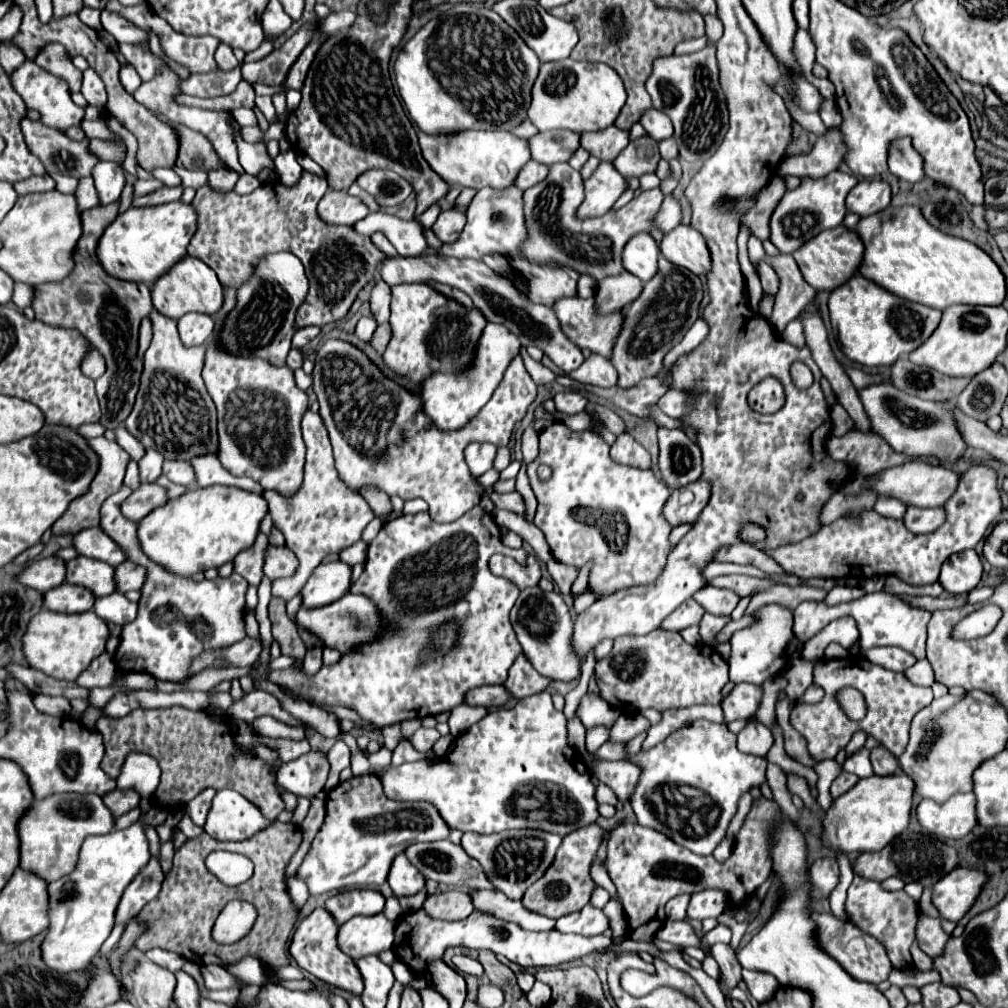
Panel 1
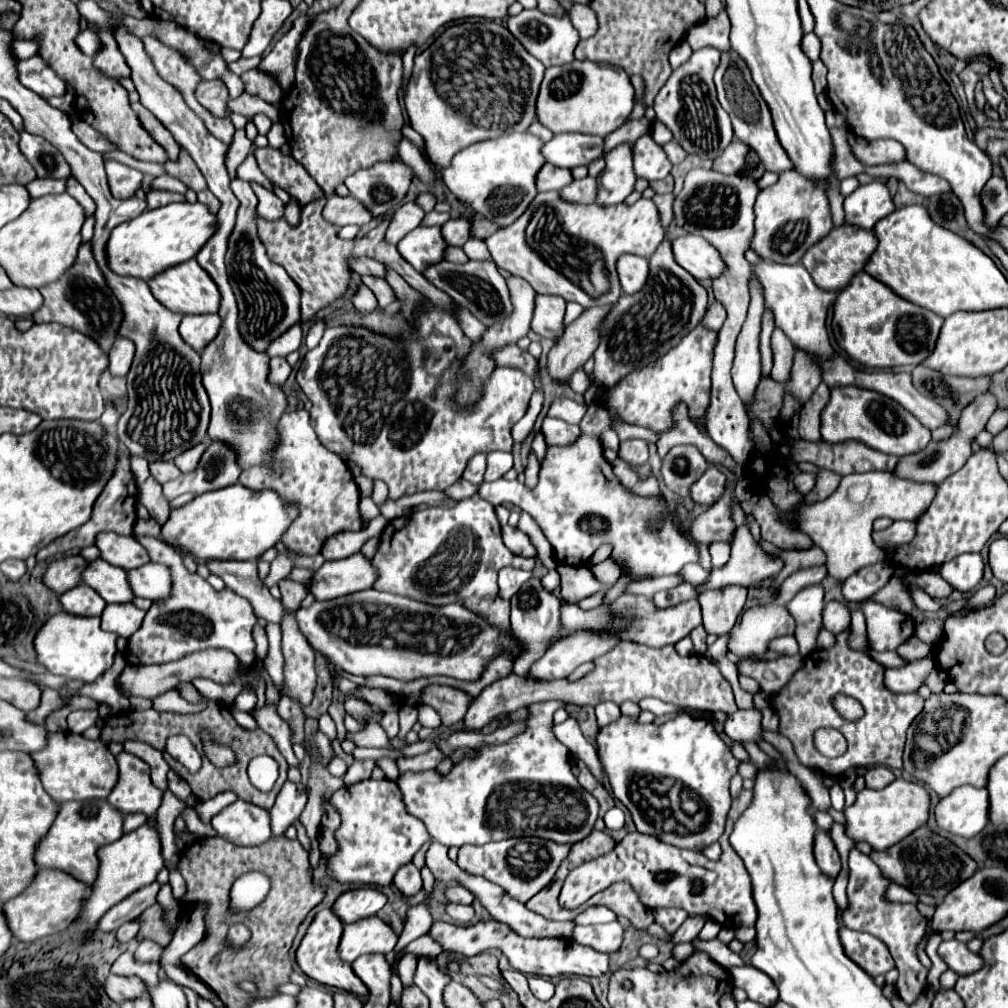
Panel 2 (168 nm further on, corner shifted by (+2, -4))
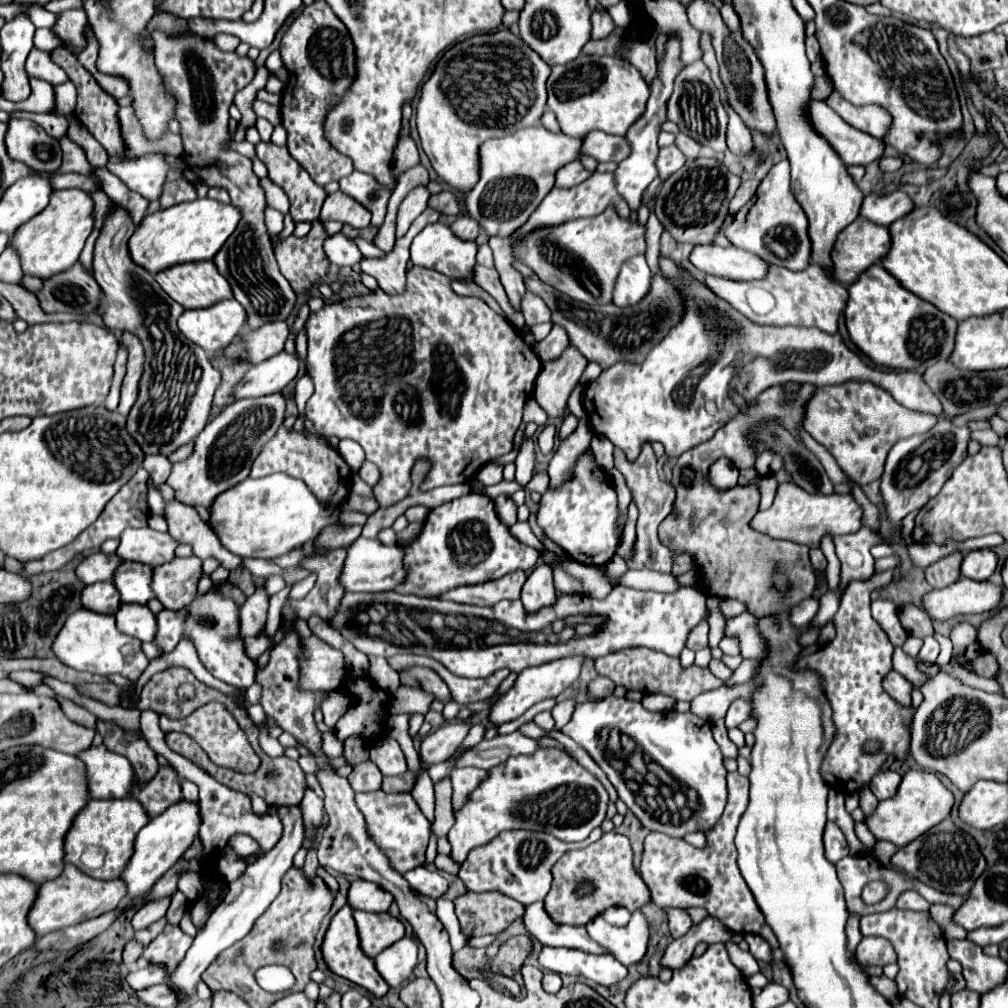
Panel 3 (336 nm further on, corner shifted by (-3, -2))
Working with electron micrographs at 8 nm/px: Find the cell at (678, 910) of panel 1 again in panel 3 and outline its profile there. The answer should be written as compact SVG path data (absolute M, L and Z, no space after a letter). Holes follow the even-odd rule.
M666 909L666 913L668 913L670 935L674 939L682 937L692 927L692 921L690 921L690 917L688 917L688 913L684 909Z

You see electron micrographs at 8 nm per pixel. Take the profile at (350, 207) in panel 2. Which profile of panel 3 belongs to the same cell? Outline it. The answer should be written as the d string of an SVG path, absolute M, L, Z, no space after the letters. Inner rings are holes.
M336 191L326 197L326 201L322 205L320 219L324 219L324 221L334 219L334 221L350 225L354 229L364 229L370 225L368 211L342 191Z

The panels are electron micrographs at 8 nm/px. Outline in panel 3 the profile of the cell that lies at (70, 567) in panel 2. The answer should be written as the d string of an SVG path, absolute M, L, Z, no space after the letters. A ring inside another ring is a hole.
M96 551L92 555L88 555L76 569L76 575L80 575L80 581L90 585L90 583L98 583L98 581L106 581L114 577L114 571L120 567L122 559L114 553L114 555L104 555L102 551Z

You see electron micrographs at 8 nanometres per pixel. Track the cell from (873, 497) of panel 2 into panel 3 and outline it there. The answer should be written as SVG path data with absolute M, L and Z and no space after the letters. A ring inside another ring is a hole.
M780 483L776 491L774 505L768 511L756 513L750 527L762 535L774 539L788 539L800 545L818 547L824 533L830 535L848 535L856 533L862 527L862 509L850 495L812 495L794 483Z

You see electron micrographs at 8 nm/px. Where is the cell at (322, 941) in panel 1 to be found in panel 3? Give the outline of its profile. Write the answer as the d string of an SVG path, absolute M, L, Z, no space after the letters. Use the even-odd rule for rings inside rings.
M344 905L344 907L334 915L334 919L332 919L332 923L330 923L328 931L326 931L326 937L324 937L322 953L324 953L324 959L326 959L328 967L330 967L336 975L340 975L340 977L344 977L344 979L348 979L348 981L352 981L352 983L364 987L366 991L370 991L370 993L376 995L376 997L384 997L384 995L388 993L390 985L388 985L388 983L382 979L382 975L378 973L374 959L370 959L370 957L362 951L362 947L360 947L360 937L358 937L358 929L356 929L356 921L354 921L354 917L352 917L352 907L350 907L350 905Z

